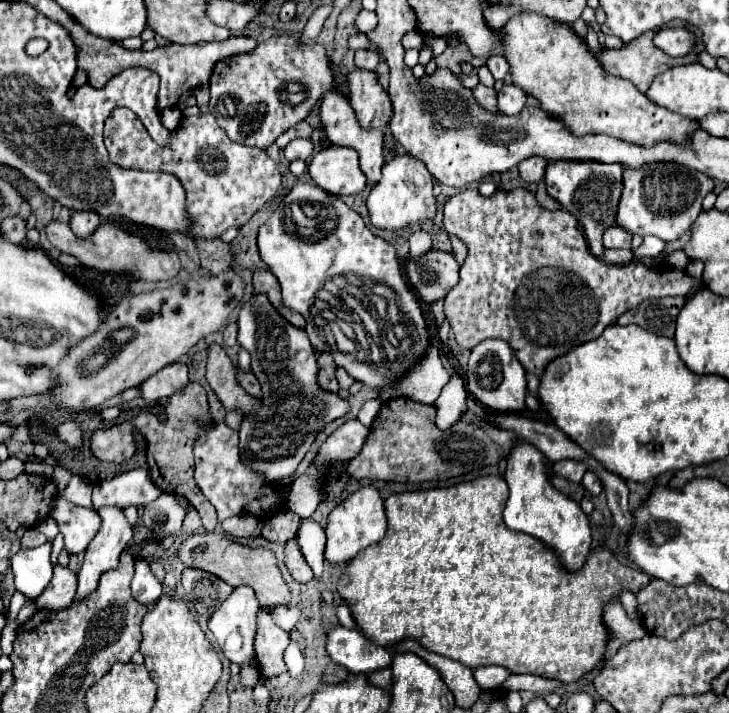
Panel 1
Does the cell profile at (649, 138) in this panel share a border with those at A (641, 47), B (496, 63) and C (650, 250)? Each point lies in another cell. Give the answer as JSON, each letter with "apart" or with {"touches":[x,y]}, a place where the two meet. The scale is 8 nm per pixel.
{"A":{"touches":[619,77]},"B":{"touches":[507,62]},"C":"apart"}

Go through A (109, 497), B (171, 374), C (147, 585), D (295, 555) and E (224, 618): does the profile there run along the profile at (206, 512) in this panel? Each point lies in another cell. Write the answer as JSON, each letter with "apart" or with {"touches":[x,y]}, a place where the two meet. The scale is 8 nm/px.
{"A":{"touches":[152,480]},"B":{"touches":[177,391]},"C":"apart","D":"apart","E":"apart"}

